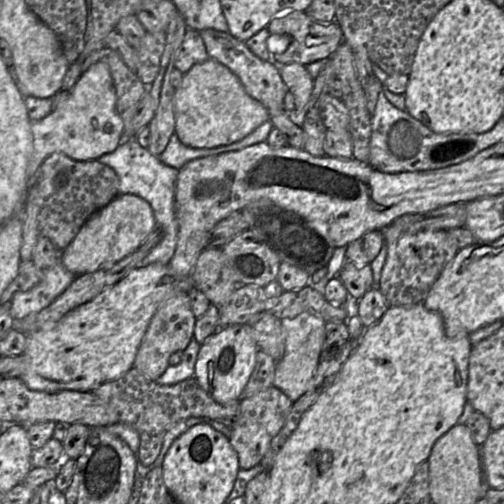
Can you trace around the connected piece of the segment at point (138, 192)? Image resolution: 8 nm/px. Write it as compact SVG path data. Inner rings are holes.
M135 139L121 141L111 153L100 156L97 161L112 168L118 176L119 194L133 194L146 200L152 207L156 228L162 231L161 241L153 247L138 267L153 263L169 265L176 249L178 238L178 222L175 213L175 187L178 170L169 167L142 147Z

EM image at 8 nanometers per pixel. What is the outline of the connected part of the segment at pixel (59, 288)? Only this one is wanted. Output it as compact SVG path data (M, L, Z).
M59 260L43 270L43 279L32 289L16 292L9 302L13 319L20 320L49 306L75 280L76 275L68 271Z

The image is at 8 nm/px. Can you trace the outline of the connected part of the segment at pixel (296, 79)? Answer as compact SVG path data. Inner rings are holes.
M275 63L275 65L280 67L281 78L295 97L296 107L294 111L289 112L289 116L299 127L303 127L307 115L307 103L313 90L313 79L302 64Z

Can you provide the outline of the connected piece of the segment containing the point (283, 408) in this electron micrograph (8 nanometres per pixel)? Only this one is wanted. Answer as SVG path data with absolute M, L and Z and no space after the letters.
M271 386L256 395L240 399L239 415L233 422L229 441L236 450L239 467L248 470L258 464L267 453L273 438L284 426L293 402L280 389Z

